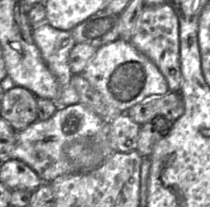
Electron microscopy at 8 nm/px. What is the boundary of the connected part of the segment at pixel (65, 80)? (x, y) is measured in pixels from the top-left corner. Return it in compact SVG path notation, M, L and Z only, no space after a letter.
M45 21L32 28L32 37L45 63L58 81L58 98L55 101L57 103L57 109L58 107L66 107L79 103L78 93L71 84L73 74L68 64L69 54L76 44L71 31L56 29Z

